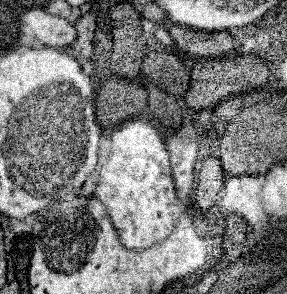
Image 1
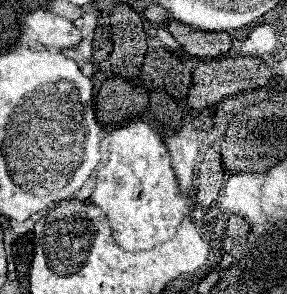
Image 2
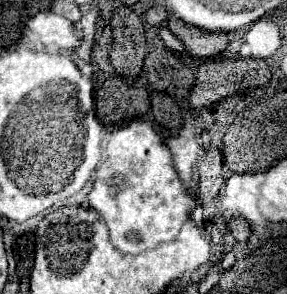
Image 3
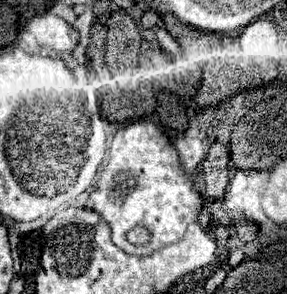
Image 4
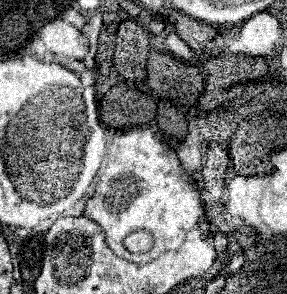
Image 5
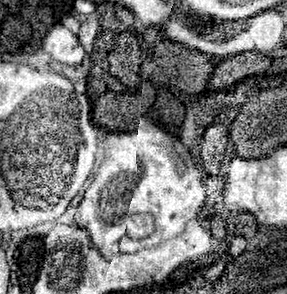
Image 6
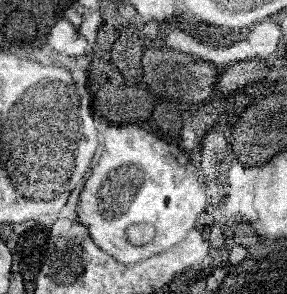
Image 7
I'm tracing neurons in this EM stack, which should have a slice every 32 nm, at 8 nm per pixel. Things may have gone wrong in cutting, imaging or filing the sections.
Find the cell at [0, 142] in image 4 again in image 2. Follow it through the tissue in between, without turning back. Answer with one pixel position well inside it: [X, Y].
[29, 128]

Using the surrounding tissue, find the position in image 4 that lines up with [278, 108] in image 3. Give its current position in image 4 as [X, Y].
[283, 107]

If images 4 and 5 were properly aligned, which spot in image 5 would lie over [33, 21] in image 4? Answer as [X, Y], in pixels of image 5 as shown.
[42, 27]

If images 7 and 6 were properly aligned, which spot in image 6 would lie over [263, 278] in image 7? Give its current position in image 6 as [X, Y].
[264, 270]

